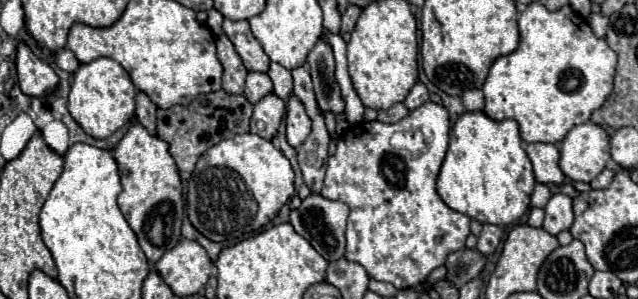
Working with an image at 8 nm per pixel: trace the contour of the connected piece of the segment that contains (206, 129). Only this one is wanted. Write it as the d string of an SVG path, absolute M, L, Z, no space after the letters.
M224 90L200 94L188 106L172 106L158 110L158 138L168 144L170 156L174 158L180 174L190 174L198 158L214 144L234 138L236 134L248 132L252 118L252 104L244 96L228 96Z

